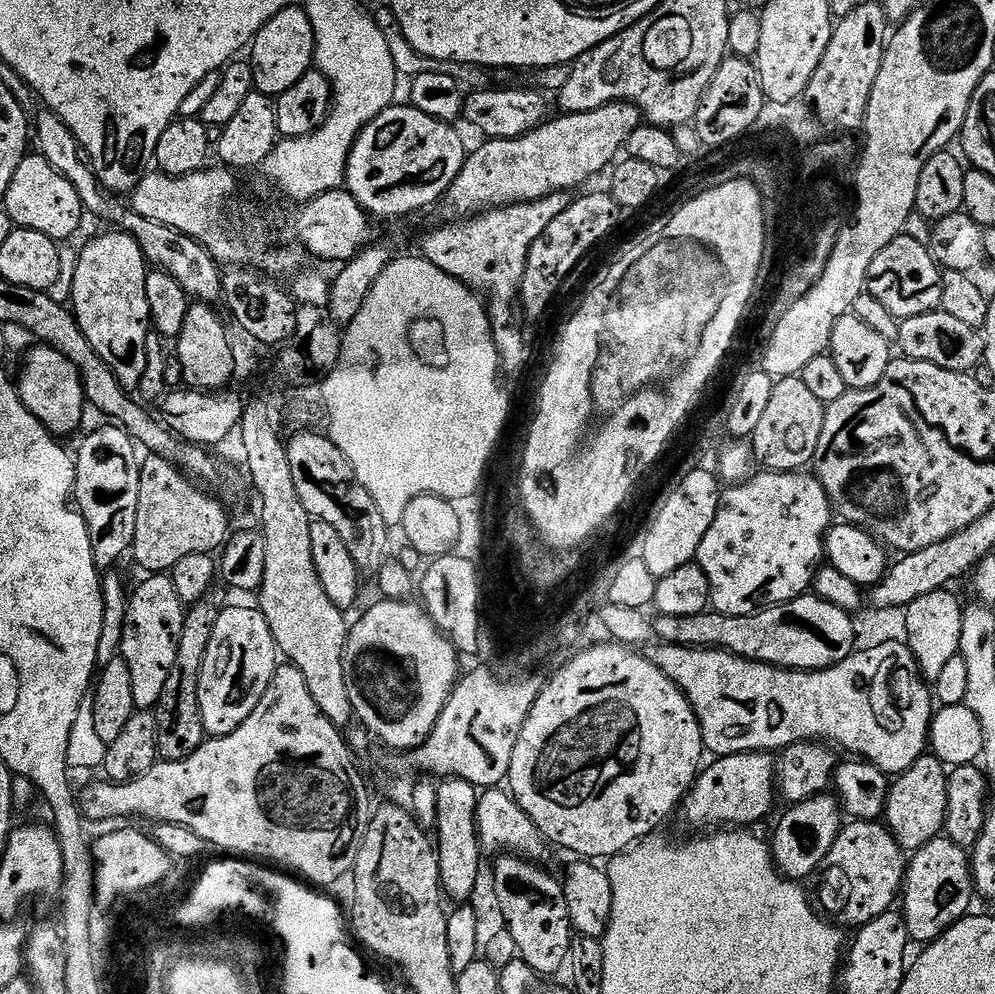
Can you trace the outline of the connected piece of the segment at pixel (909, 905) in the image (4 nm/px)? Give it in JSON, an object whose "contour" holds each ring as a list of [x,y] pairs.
{"contour":[[[947,838],[931,840],[911,857],[910,870],[902,877],[902,915],[908,922],[909,937],[923,942],[938,939],[951,926],[948,916],[963,920],[969,915],[972,896],[974,885],[969,853]]]}

